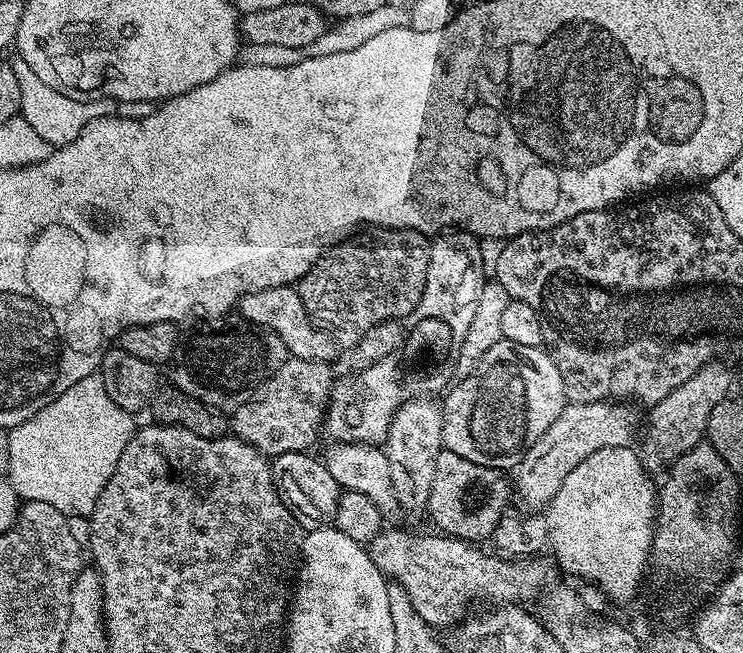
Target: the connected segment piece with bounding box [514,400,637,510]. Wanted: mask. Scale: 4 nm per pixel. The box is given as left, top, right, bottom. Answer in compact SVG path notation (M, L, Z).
M586 402L585 404L565 403L562 414L554 418L550 430L526 450L519 464L514 469L514 496L528 508L547 509L554 494L562 486L566 474L578 466L590 454L607 448L627 448L633 442L632 435L636 432L637 409L628 402Z

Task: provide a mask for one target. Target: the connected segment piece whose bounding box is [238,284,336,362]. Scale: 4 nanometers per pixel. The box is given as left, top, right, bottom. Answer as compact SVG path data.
M283 284L266 290L254 290L240 297L238 313L241 321L258 328L269 328L286 346L289 357L297 356L303 360L335 361L336 344L333 333L317 326L308 317L306 306L302 306L302 298L295 287Z

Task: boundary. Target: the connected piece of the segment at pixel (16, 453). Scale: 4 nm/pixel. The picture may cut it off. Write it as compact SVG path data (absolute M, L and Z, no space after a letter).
M93 374L82 378L82 382L74 382L66 394L58 394L50 406L42 406L34 418L26 418L26 422L9 431L10 466L6 475L16 495L21 501L46 502L67 517L91 517L106 482L110 482L114 474L114 466L118 466L118 458L122 458L122 450L126 450L126 442L130 442L138 427L137 421L132 420L135 420L133 413L122 410L122 406L106 394L100 375Z

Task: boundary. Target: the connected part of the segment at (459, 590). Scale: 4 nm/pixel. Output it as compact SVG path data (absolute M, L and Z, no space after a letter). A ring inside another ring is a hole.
M390 528L372 539L371 558L385 577L406 588L414 610L435 630L459 625L465 619L468 603L479 596L493 600L496 606L516 606L528 602L524 600L535 601L549 583L548 564L540 560L544 558L505 558L491 551L483 552L483 547L467 540L443 534L411 536Z

